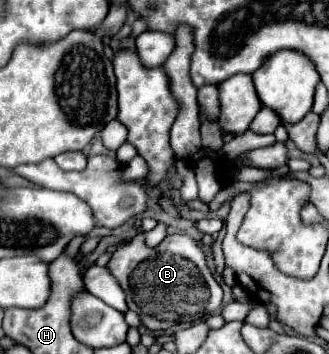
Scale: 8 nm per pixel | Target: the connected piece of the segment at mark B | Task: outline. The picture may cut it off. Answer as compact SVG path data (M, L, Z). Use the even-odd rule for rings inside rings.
M139 233L129 243L121 245L117 251L113 251L113 255L107 263L107 269L111 271L111 275L117 279L117 283L125 291L127 307L139 315L141 323L149 331L169 329L171 325L177 325L179 321L199 321L207 313L213 313L221 307L221 299L223 299L221 285L217 283L211 269L207 267L207 257L205 257L203 249L199 247L199 243L185 233L167 235L165 241L159 243L157 247L147 247L145 235Z

